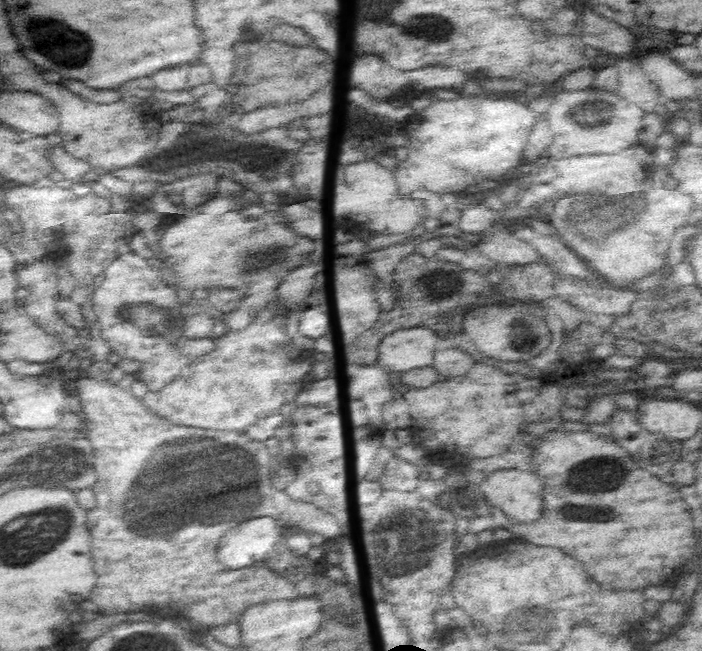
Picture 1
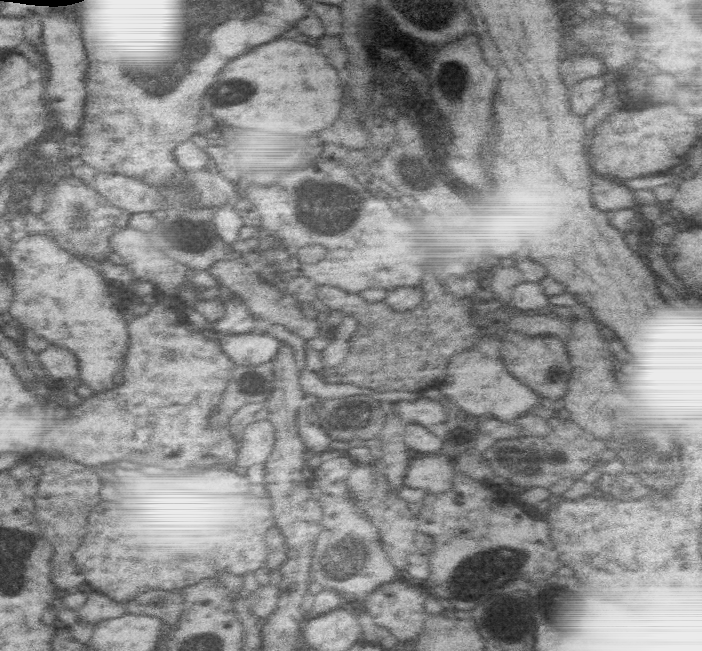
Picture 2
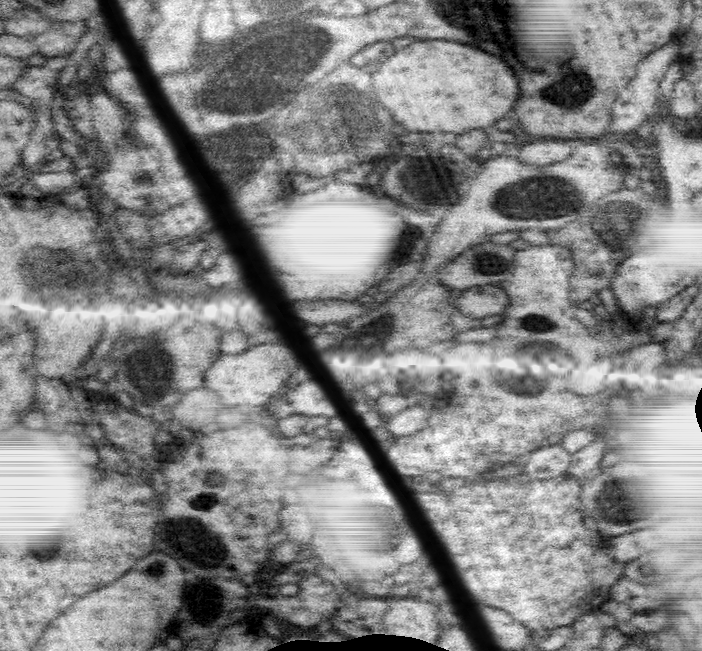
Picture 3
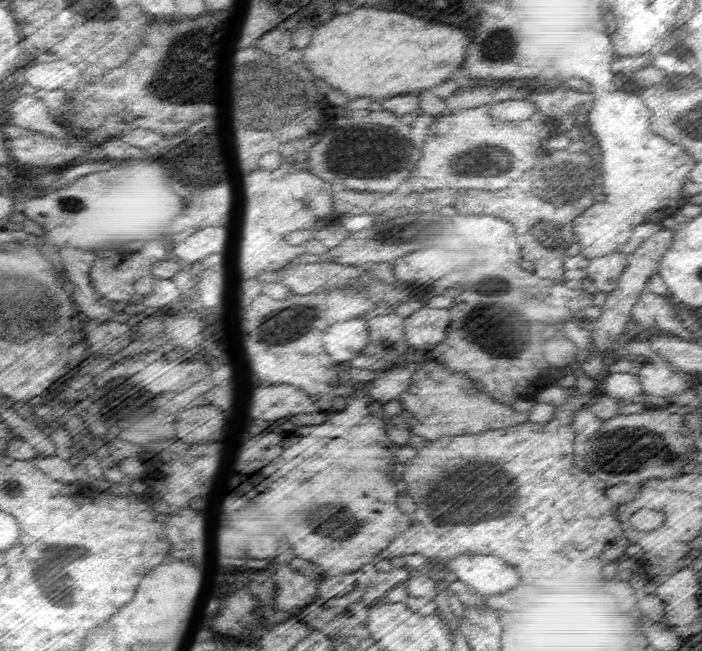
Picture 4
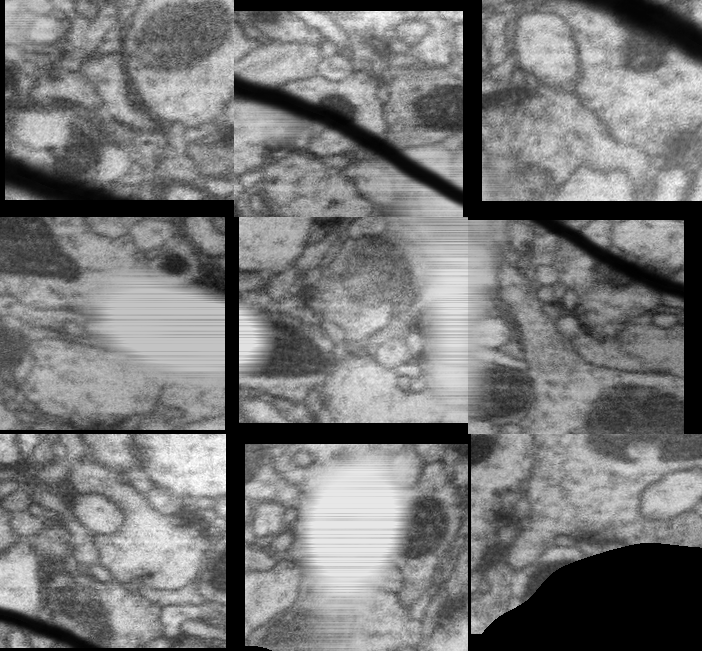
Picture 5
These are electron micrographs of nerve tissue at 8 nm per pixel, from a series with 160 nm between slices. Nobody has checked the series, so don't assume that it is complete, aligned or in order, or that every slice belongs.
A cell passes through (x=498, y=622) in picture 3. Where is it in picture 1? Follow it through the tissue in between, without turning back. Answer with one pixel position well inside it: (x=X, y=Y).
(x=251, y=541)

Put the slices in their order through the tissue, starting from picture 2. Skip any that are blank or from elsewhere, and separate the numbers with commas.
2, 3, 4, 5, 1

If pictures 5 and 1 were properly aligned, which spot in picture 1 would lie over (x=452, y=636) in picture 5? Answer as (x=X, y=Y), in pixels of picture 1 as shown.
(x=454, y=639)

